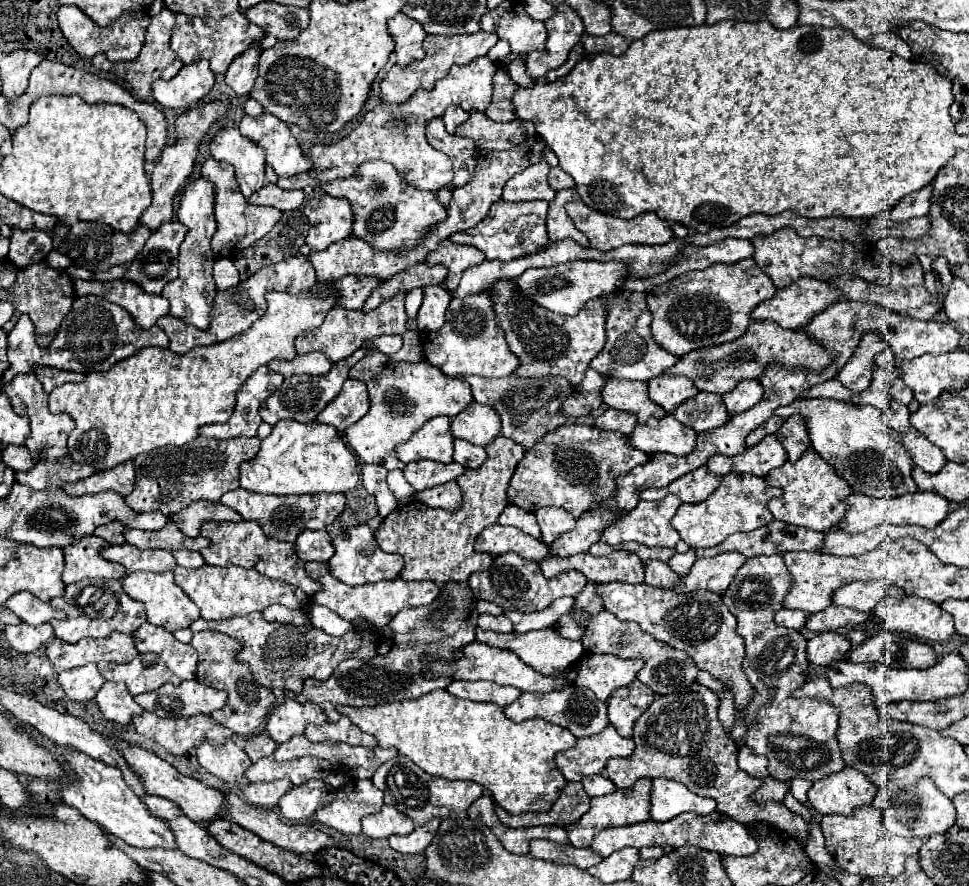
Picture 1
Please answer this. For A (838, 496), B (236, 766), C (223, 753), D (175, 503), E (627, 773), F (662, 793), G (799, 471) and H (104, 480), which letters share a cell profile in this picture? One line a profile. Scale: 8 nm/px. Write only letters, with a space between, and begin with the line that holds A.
A G
B C
D
E
F
H

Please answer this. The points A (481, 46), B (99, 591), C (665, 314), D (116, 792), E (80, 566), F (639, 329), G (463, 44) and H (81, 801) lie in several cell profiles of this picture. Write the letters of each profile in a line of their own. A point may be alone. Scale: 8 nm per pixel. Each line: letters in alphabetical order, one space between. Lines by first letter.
A G
B
C
D H
E
F

